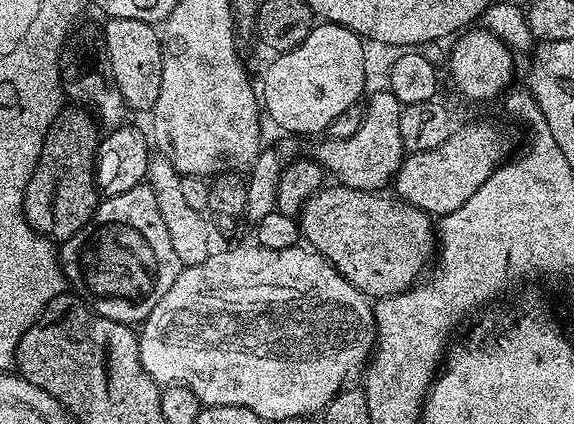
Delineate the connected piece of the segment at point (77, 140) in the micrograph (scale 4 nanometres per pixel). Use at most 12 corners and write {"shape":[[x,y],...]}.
{"shape":[[64,105],[41,144],[23,215],[71,238],[99,207],[100,123]]}

